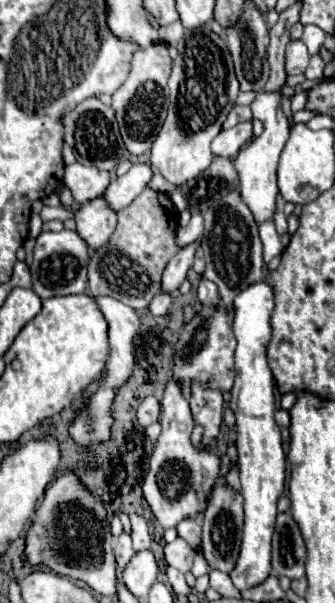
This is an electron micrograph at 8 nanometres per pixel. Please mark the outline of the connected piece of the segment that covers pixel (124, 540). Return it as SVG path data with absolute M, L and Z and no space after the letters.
M122 532L116 540L116 546L114 546L114 554L116 554L116 562L118 562L118 568L122 570L126 566L126 562L132 558L134 554L134 548L132 548L132 540L130 540L130 534Z

